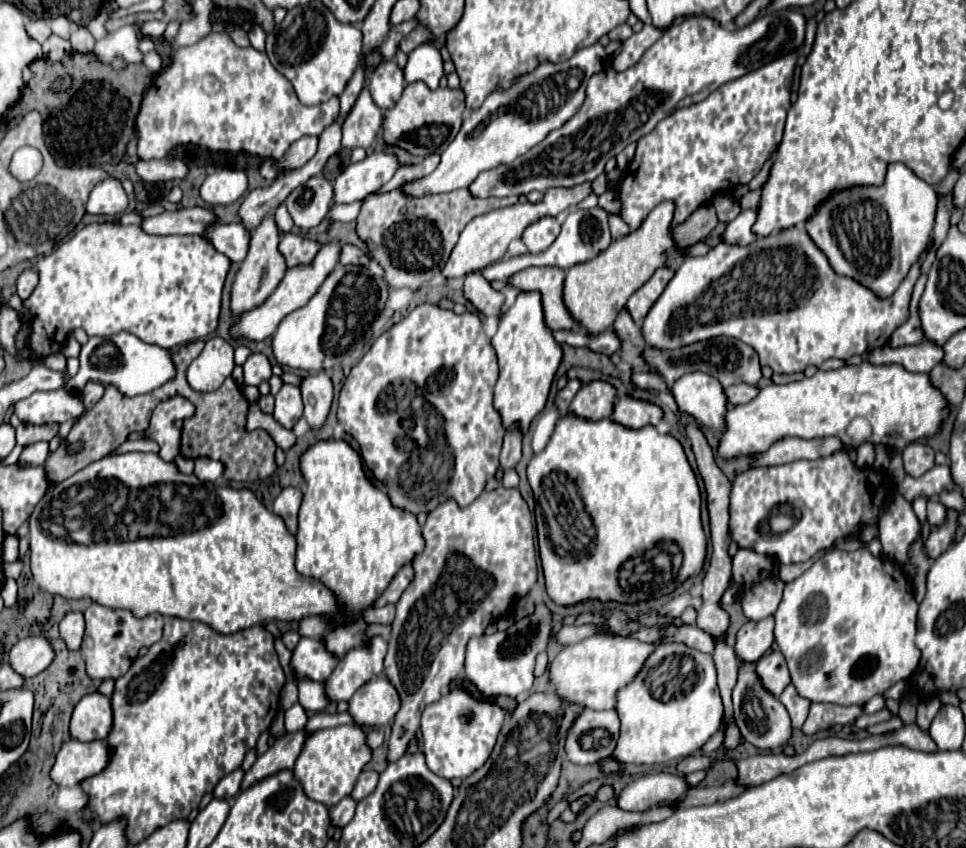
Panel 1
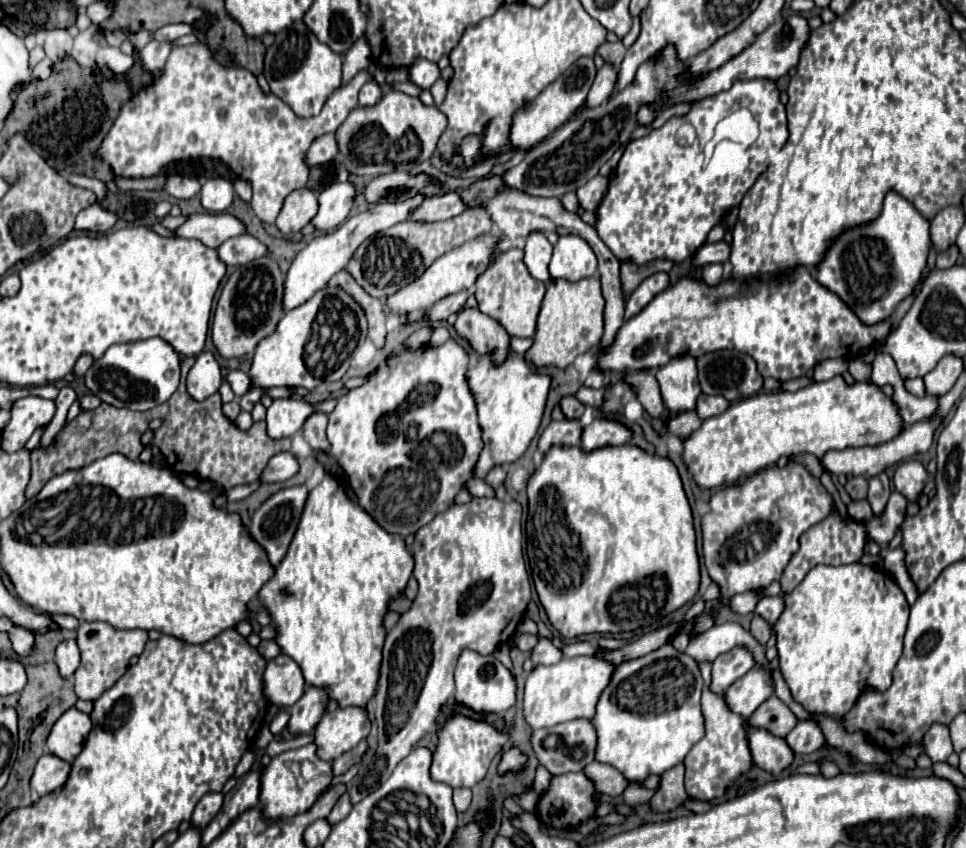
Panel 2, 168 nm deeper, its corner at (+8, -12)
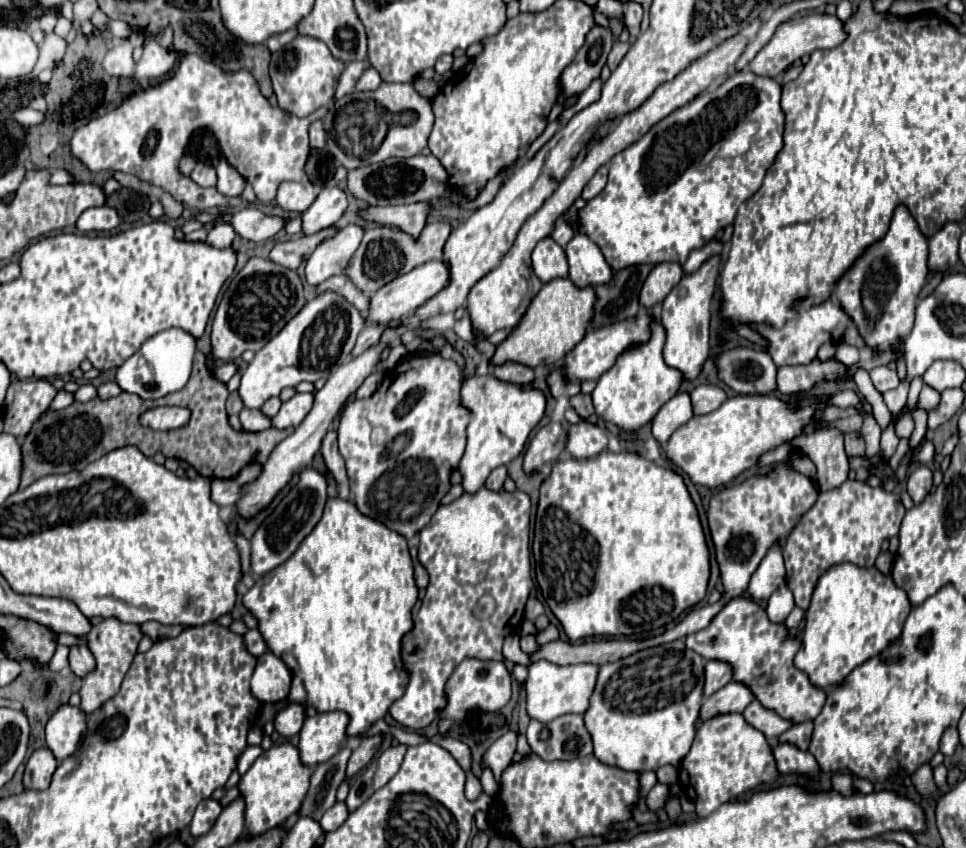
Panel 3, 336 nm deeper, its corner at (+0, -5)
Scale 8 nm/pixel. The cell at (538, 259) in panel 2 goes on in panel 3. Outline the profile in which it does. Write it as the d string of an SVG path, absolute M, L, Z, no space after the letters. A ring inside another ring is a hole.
M544 237L536 245L536 249L532 253L532 267L534 267L536 277L542 283L548 283L556 277L566 277L568 275L566 253L552 237Z

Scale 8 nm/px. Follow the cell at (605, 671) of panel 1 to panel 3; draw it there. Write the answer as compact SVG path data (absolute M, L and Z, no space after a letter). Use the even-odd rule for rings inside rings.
M540 659L528 667L526 677L526 709L532 719L548 723L566 713L586 713L590 707L590 695L594 693L598 679L598 665L580 663L580 665L556 665L546 659Z

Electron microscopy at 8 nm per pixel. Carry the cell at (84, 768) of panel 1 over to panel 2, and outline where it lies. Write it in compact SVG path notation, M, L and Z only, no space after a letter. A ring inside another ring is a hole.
M44 754L38 758L38 762L34 766L34 772L30 778L30 788L38 796L50 794L66 782L68 774L70 774L70 762L64 762L52 754Z

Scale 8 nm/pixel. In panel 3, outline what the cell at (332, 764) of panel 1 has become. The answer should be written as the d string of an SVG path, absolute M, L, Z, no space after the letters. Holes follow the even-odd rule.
M292 743L274 745L268 751L264 751L238 783L240 795L244 795L244 801L248 803L248 831L268 831L276 825L282 825L290 815L294 815L310 789L310 777L312 769L300 761L300 751Z

